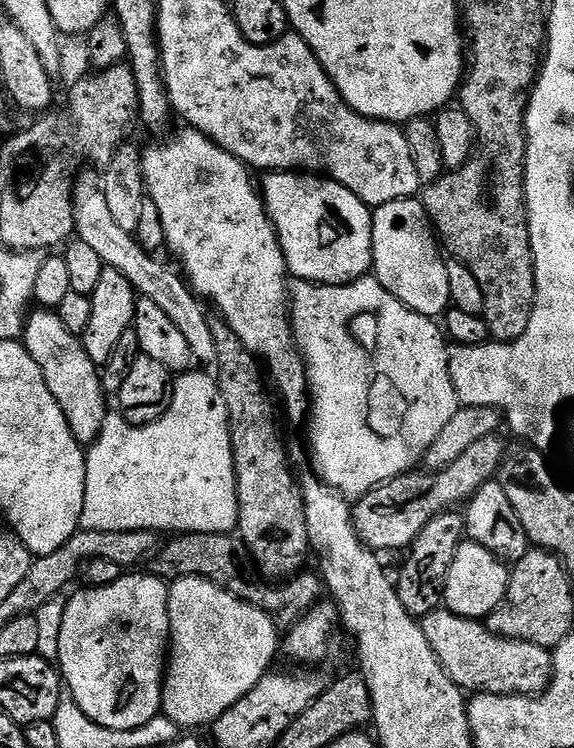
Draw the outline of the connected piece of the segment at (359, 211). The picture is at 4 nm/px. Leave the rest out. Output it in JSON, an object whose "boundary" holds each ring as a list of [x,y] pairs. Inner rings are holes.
{"boundary":[[[271,171],[260,182],[264,208],[280,239],[284,264],[297,280],[353,284],[372,272],[373,209],[346,186],[324,176]]]}

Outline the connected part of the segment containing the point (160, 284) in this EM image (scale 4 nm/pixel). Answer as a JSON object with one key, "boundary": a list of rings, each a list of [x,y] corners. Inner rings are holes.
{"boundary":[[[86,174],[77,179],[73,206],[76,219],[75,235],[79,240],[86,242],[86,246],[96,251],[98,258],[102,258],[105,268],[118,270],[118,274],[125,276],[143,299],[154,302],[154,306],[162,309],[166,318],[170,318],[170,322],[174,322],[174,326],[182,330],[186,342],[190,345],[193,361],[200,363],[201,360],[202,363],[208,364],[204,366],[215,365],[216,351],[214,350],[212,320],[204,313],[204,308],[200,305],[203,303],[192,291],[187,279],[177,269],[176,273],[170,265],[163,264],[162,261],[155,260],[152,256],[147,256],[144,253],[147,252],[145,245],[141,244],[133,233],[122,230],[122,226],[114,222],[109,207],[106,206],[106,195],[96,176],[94,178]]]}

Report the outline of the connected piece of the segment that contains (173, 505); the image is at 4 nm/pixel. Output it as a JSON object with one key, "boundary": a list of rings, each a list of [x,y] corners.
{"boundary":[[[189,370],[187,372],[179,373],[175,377],[172,385],[172,401],[166,410],[166,414],[162,414],[162,418],[158,418],[153,424],[131,424],[126,422],[123,416],[119,414],[109,414],[104,419],[102,430],[98,434],[98,438],[90,445],[86,452],[86,498],[82,506],[82,518],[80,519],[80,528],[90,530],[150,530],[157,534],[183,534],[185,532],[227,532],[229,534],[237,531],[236,523],[238,522],[238,494],[236,493],[236,471],[234,470],[234,454],[232,453],[232,439],[230,438],[230,430],[228,429],[228,411],[224,405],[224,399],[218,387],[218,381],[215,375],[204,372],[196,372],[197,370]]]}

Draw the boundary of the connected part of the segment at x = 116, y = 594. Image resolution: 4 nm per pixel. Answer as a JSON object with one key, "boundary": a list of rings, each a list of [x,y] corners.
{"boundary":[[[136,574],[121,575],[119,580],[113,582],[110,586],[101,588],[85,587],[84,592],[76,592],[72,597],[67,597],[66,614],[62,618],[62,634],[58,637],[58,671],[62,677],[63,687],[67,695],[87,716],[98,726],[106,726],[110,730],[125,732],[134,730],[138,726],[146,726],[150,718],[161,715],[162,701],[164,699],[164,673],[166,671],[166,657],[170,651],[170,618],[168,617],[168,589],[169,585],[161,580],[159,576],[145,574],[145,576],[132,576]]]}

